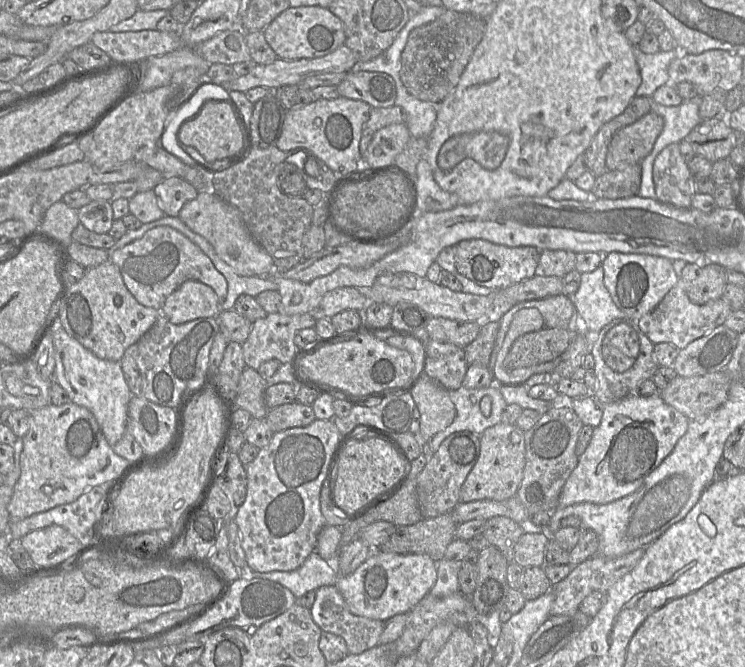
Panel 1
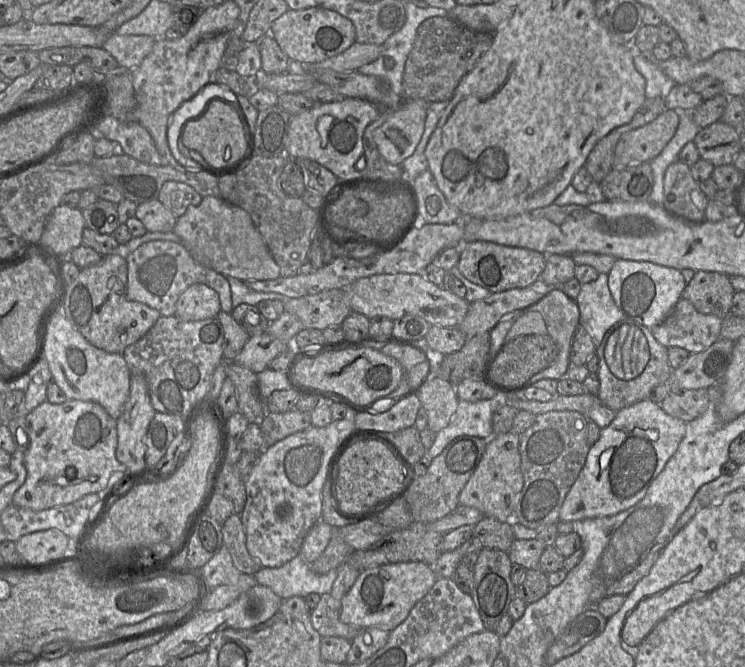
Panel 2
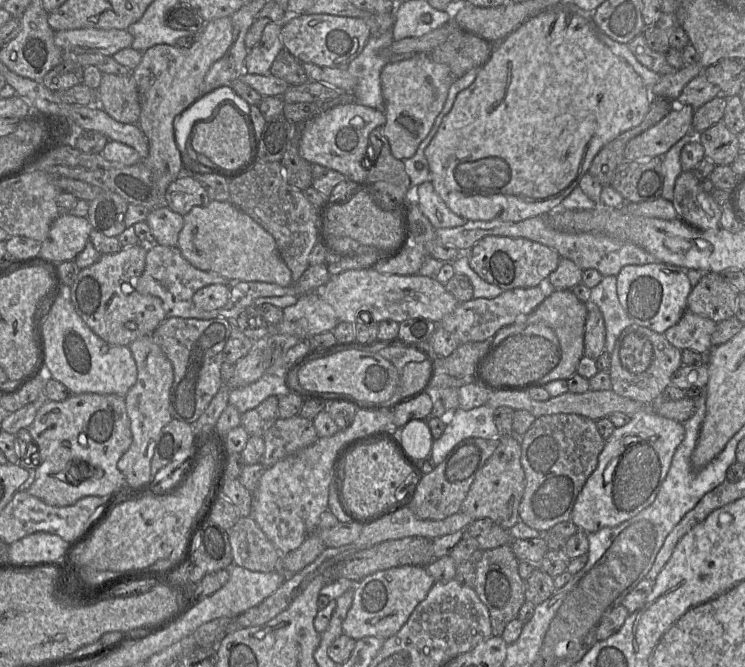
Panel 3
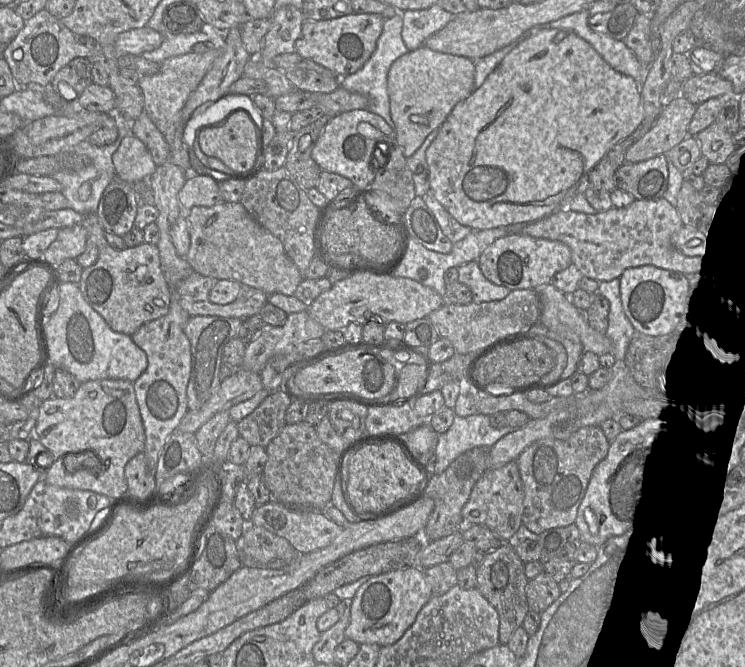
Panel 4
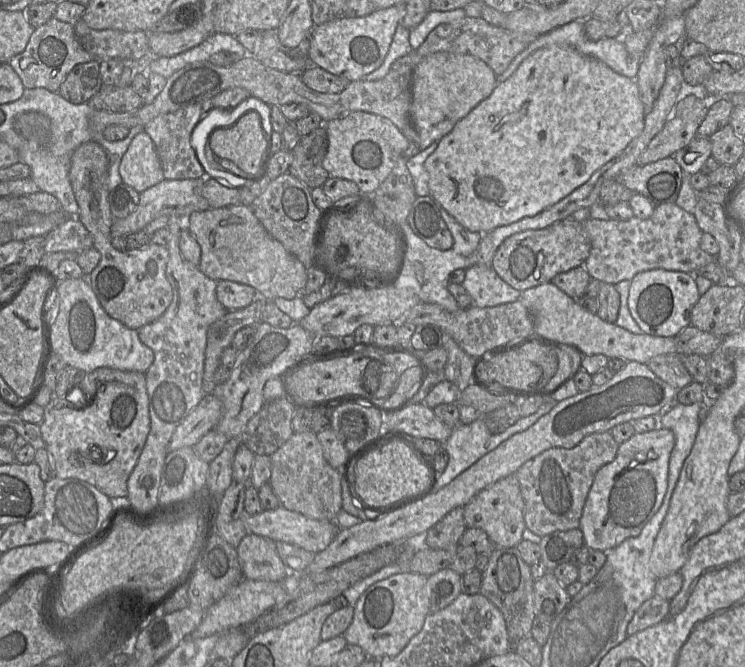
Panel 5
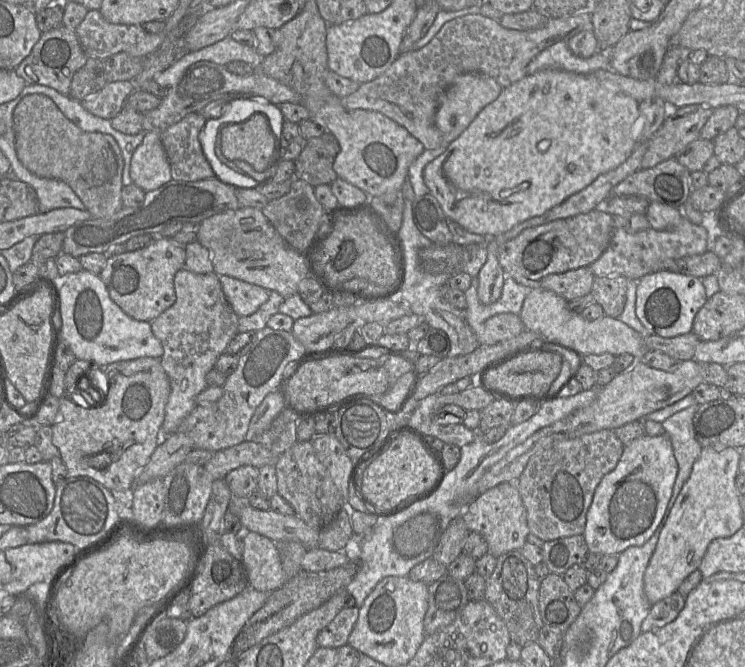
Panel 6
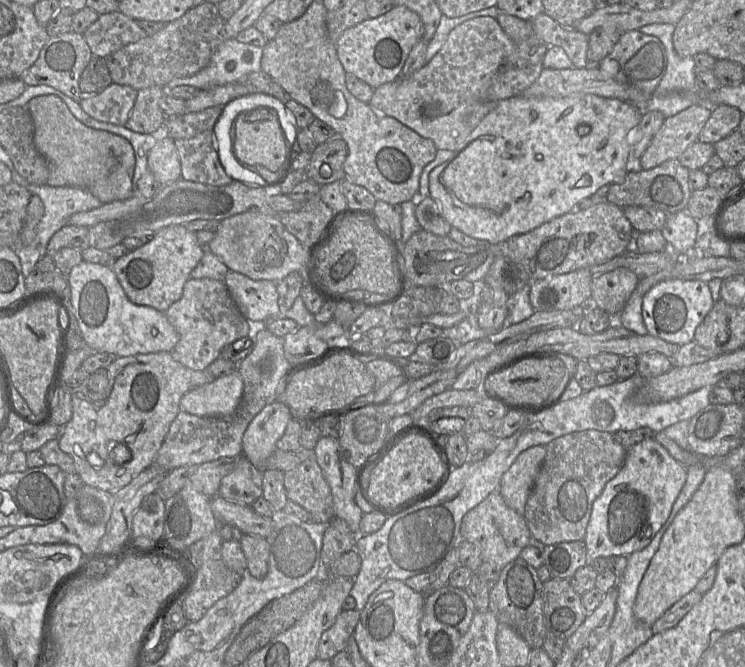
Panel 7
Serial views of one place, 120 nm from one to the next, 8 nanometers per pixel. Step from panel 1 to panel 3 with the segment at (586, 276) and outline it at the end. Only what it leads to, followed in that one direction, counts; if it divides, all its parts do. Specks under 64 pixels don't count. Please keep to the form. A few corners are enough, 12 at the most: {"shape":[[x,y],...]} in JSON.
{"shape":[[603,276],[590,299],[605,323],[610,354],[621,332],[633,324],[619,302],[616,276]]}

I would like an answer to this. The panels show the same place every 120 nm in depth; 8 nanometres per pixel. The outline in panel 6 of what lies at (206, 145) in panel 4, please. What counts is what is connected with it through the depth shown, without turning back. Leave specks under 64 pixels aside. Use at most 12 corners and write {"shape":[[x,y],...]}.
{"shape":[[257,112],[222,127],[215,153],[232,170],[266,179],[277,142]]}

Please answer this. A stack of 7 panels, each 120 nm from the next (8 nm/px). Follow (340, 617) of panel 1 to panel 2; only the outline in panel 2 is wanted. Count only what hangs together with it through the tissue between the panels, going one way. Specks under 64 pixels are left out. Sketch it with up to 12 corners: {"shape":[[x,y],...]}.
{"shape":[[322,594],[311,611],[316,631],[352,641],[362,630],[341,622],[341,601]]}

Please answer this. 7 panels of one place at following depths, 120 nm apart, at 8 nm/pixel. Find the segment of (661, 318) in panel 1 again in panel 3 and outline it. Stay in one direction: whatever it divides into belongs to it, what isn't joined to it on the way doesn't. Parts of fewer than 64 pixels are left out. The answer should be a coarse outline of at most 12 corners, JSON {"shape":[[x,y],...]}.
{"shape":[[686,310],[664,336],[680,350],[707,355],[716,324]]}

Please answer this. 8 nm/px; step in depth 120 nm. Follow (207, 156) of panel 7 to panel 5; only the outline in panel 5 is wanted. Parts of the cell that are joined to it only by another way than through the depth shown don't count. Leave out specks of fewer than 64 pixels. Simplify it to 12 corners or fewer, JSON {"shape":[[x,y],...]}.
{"shape":[[212,99],[143,126],[165,179],[207,177],[191,134]]}

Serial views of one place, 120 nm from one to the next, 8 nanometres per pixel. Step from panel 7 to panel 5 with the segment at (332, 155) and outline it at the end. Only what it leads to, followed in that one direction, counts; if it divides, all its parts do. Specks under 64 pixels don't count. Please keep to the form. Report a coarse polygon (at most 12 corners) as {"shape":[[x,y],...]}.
{"shape":[[324,123],[301,136],[288,173],[310,189],[330,177]]}

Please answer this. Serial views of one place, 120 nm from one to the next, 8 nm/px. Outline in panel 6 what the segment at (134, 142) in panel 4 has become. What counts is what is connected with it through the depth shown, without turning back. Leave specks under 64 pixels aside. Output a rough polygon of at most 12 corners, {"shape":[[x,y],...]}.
{"shape":[[159,133],[133,151],[132,183],[145,192],[172,180]]}

